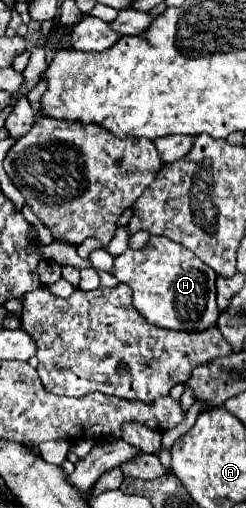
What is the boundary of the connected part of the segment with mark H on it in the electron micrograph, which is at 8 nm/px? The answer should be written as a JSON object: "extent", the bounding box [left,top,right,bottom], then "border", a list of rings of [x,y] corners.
{"extent":[112,237,218,331],"border":[[[150,237],[148,245],[140,251],[126,249],[122,255],[114,259],[112,275],[126,283],[134,291],[134,307],[158,327],[174,329],[174,331],[204,331],[208,327],[216,325],[218,319],[218,307],[216,307],[216,273],[212,267],[208,267],[200,257],[196,257],[192,251],[182,247],[180,243],[174,243],[166,237]]]}

